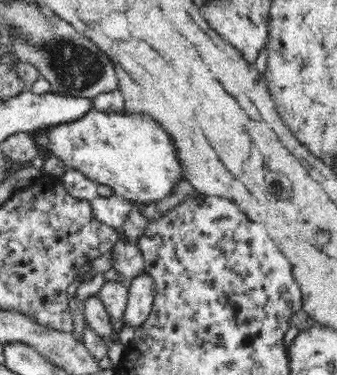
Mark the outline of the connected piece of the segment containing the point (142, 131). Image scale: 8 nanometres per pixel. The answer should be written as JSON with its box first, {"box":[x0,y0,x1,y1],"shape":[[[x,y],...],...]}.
{"box":[29,110,182,203],"shape":[[[92,110],[81,119],[46,125],[29,132],[30,141],[38,146],[42,153],[58,158],[67,169],[81,171],[97,184],[109,185],[114,194],[125,197],[130,201],[150,203],[164,195],[168,195],[176,183],[176,179],[182,174],[178,166],[178,158],[172,138],[152,119],[134,114],[116,114],[104,111]]]}

